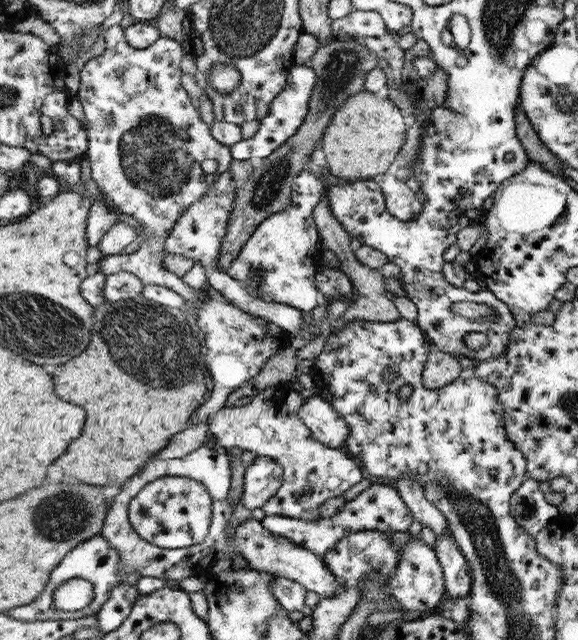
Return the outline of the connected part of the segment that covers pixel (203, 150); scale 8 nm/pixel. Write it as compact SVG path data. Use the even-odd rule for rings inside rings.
M120 25L112 26L105 36L107 48L83 69L78 92L87 113L86 128L91 137L88 158L102 193L122 214L138 220L146 228L138 234L140 248L136 252L104 258L101 272L110 276L127 271L142 284L163 285L184 299L203 303L199 290L164 267L164 240L180 215L230 169L231 148L210 133L210 127L200 121L198 111L190 103L182 83L181 42L160 36L149 48L133 48ZM204 159L218 162L216 172L208 174L202 170Z

